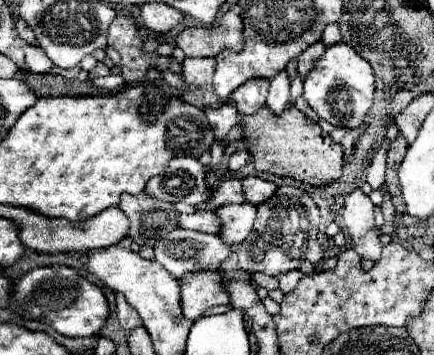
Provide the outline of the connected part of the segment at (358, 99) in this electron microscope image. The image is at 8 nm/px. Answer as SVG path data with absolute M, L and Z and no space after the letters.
M334 44L326 48L316 68L304 82L304 98L316 114L332 126L358 128L374 104L374 70L372 66L348 44Z

